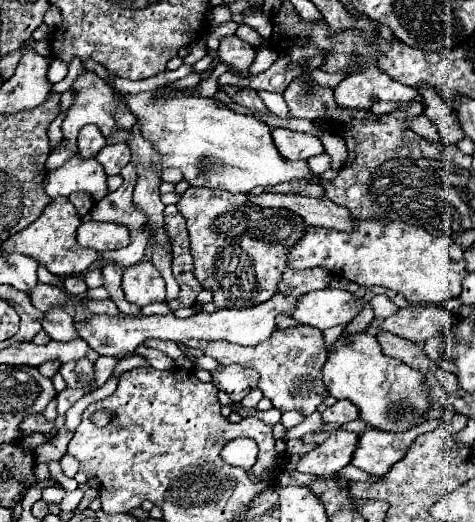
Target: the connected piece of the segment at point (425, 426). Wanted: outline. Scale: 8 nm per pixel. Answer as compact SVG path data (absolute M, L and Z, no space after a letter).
M440 419L425 421L403 434L391 434L369 428L359 436L359 444L355 456L351 458L351 466L357 466L373 476L383 476L395 462L399 462L405 456L405 452L417 436L433 431L440 423Z

